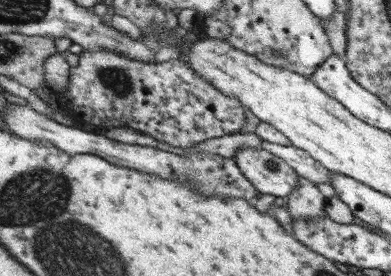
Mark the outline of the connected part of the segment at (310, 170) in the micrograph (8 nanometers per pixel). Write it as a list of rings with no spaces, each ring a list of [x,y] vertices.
[[[262,139],[261,148],[281,158],[285,164],[289,165],[298,174],[298,176],[307,178],[309,182],[313,182],[313,185],[330,185],[329,171],[324,166],[321,166],[319,162],[313,160],[305,151],[295,148],[293,145],[279,146]]]

